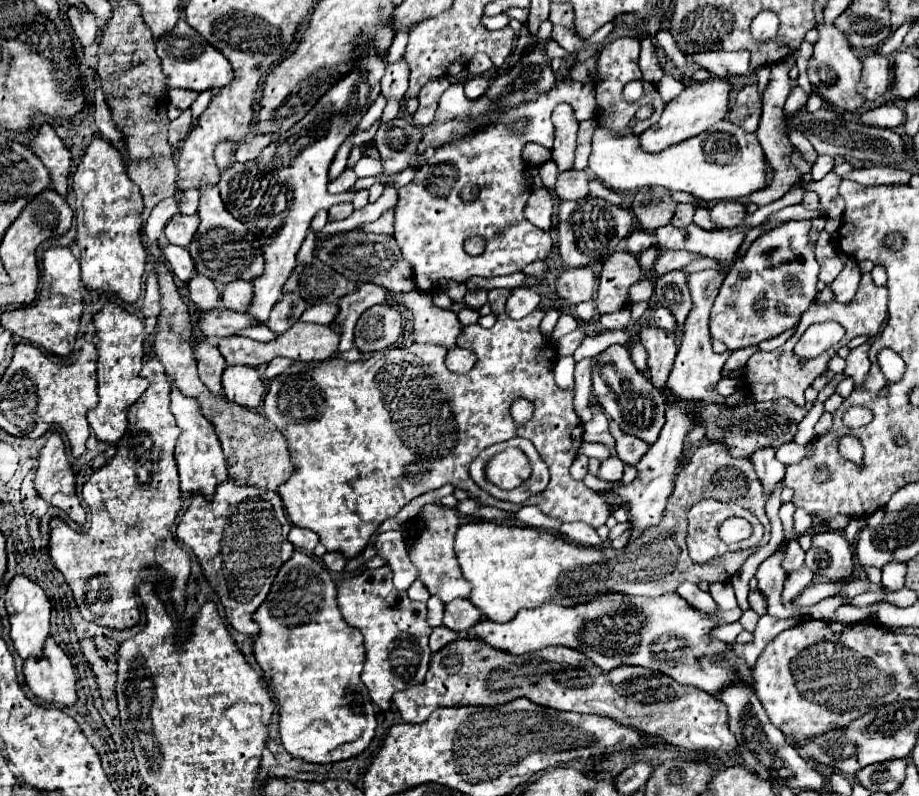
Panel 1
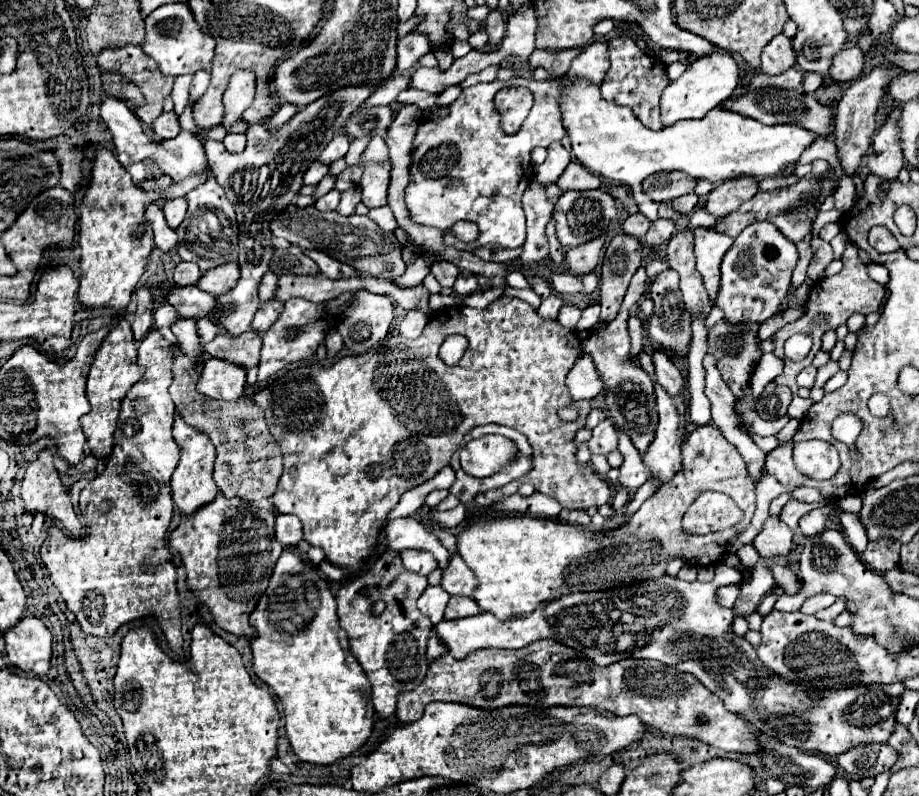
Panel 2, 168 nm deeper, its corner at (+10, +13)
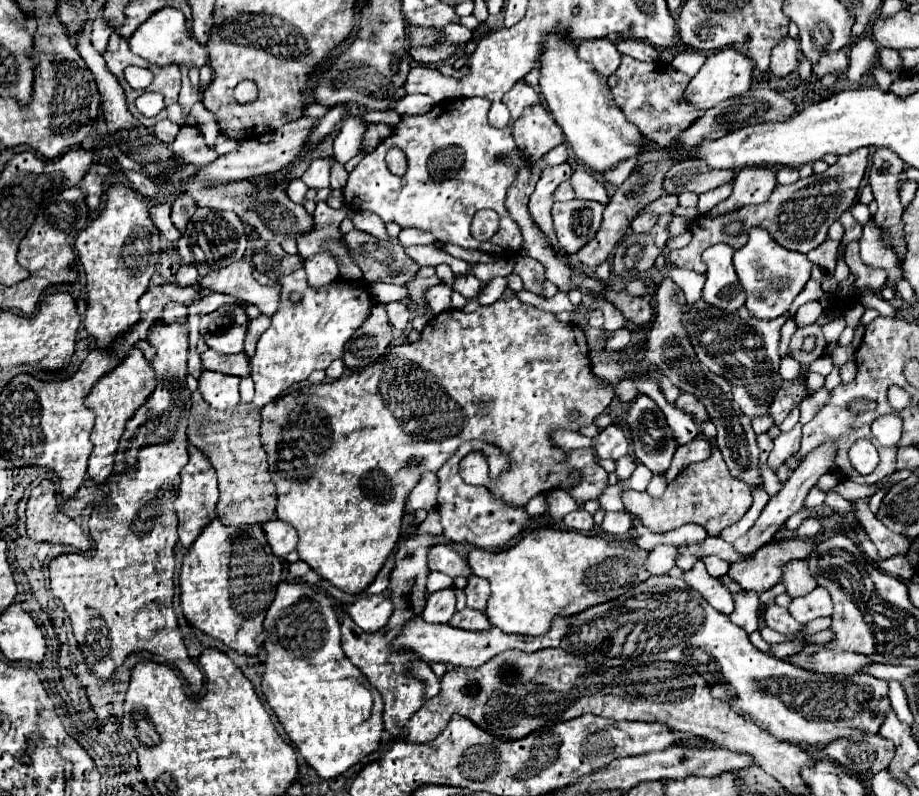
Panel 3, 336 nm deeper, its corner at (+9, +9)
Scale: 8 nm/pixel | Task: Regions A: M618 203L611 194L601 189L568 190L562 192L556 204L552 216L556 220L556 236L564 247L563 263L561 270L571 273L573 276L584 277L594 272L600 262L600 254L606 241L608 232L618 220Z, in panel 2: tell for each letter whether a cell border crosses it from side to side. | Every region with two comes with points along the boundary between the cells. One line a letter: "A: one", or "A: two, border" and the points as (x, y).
A: two, border (605, 233), (579, 245), (568, 247), (565, 250)

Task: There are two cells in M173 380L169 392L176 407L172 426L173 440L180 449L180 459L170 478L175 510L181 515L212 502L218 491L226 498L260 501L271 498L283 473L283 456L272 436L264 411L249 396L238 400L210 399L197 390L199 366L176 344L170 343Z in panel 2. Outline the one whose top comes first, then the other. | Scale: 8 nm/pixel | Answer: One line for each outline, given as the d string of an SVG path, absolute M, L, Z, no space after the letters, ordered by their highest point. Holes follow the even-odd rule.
M170 343L172 353L173 380L169 392L176 407L191 427L205 432L216 451L214 464L214 484L226 498L260 501L271 498L283 473L283 456L279 443L272 436L264 411L249 396L238 400L210 399L197 390L197 381L201 376L199 366L190 360L176 344Z
M175 413L172 436L180 449L179 462L170 478L174 507L181 515L193 514L195 510L209 504L217 496L218 488L213 478L216 451L210 443L209 436L187 424L179 413Z

